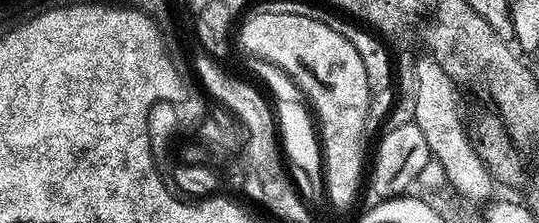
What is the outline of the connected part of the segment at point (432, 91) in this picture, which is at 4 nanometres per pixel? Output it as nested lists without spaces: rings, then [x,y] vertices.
[[[429,56],[415,57],[416,92],[412,96],[414,102],[413,123],[424,134],[431,152],[431,157],[438,159],[444,167],[447,185],[462,199],[472,204],[489,203],[494,197],[496,180],[487,165],[481,160],[478,149],[471,144],[458,108],[459,86],[451,80],[448,72],[440,68],[440,64]]]

